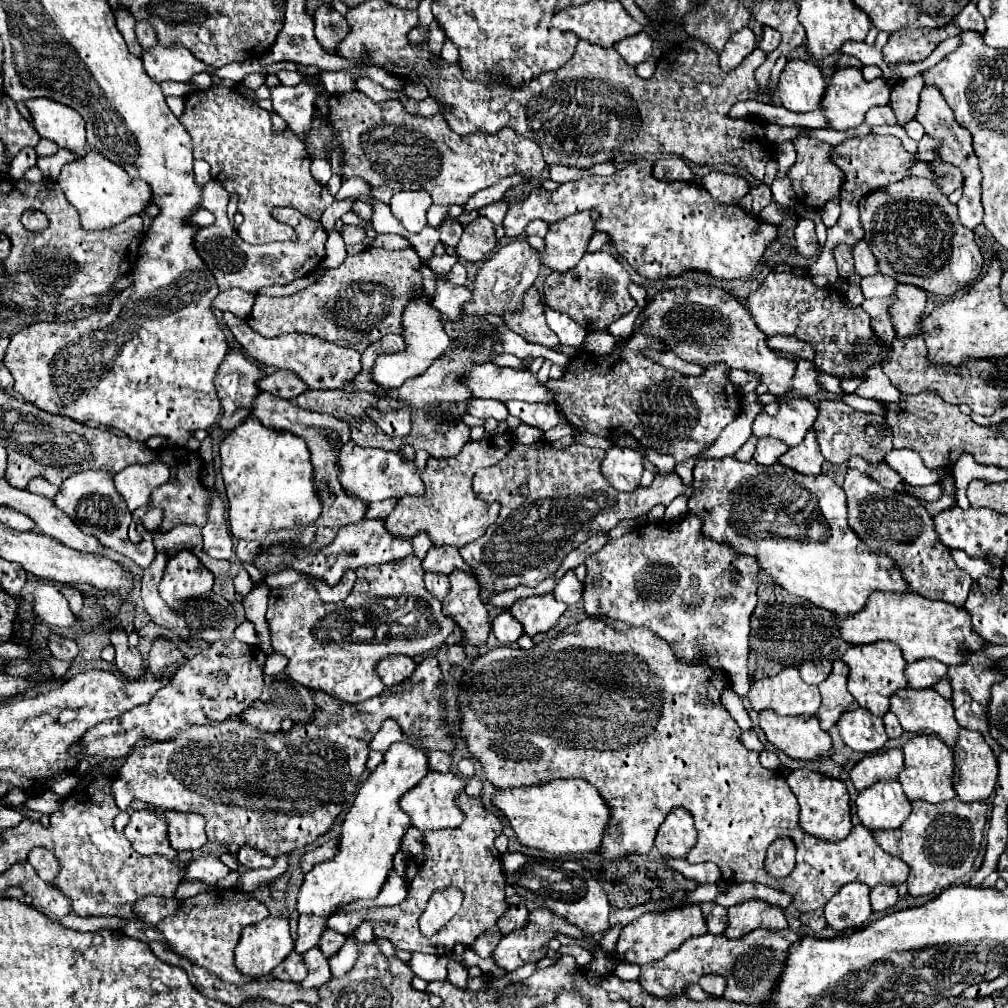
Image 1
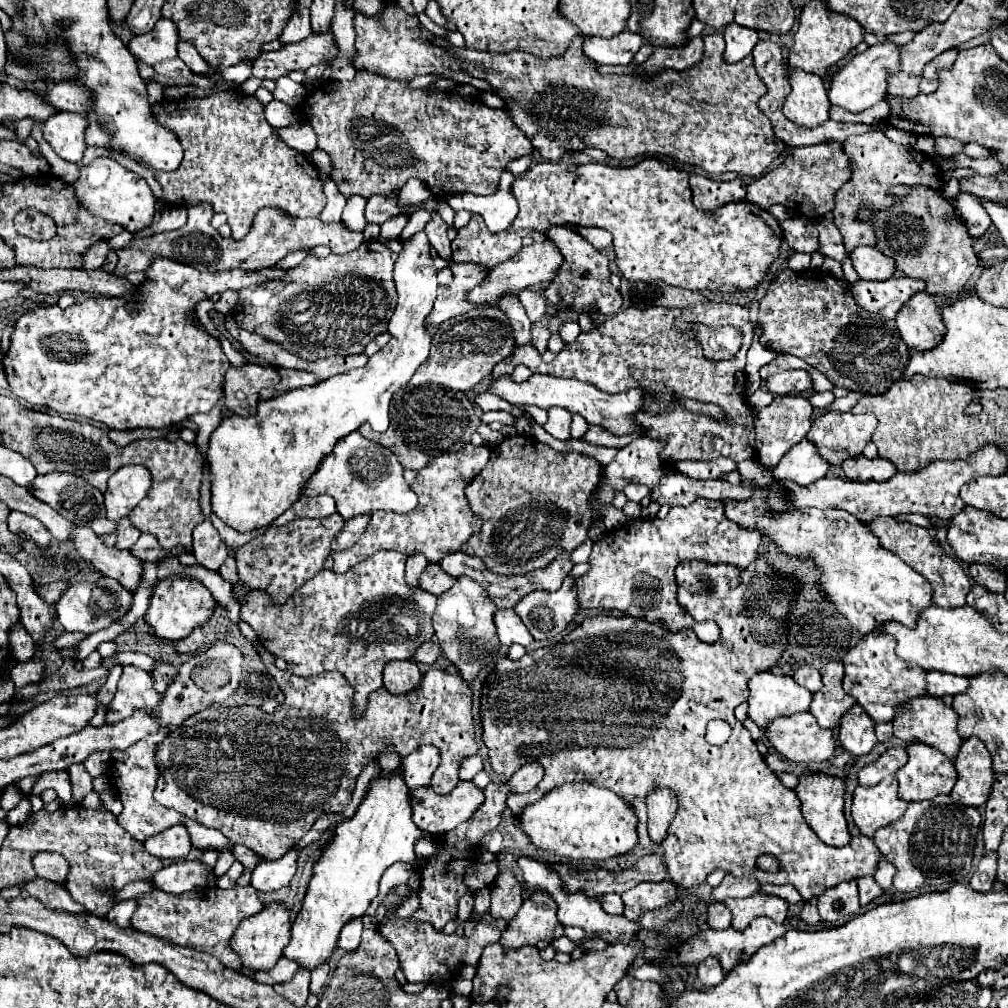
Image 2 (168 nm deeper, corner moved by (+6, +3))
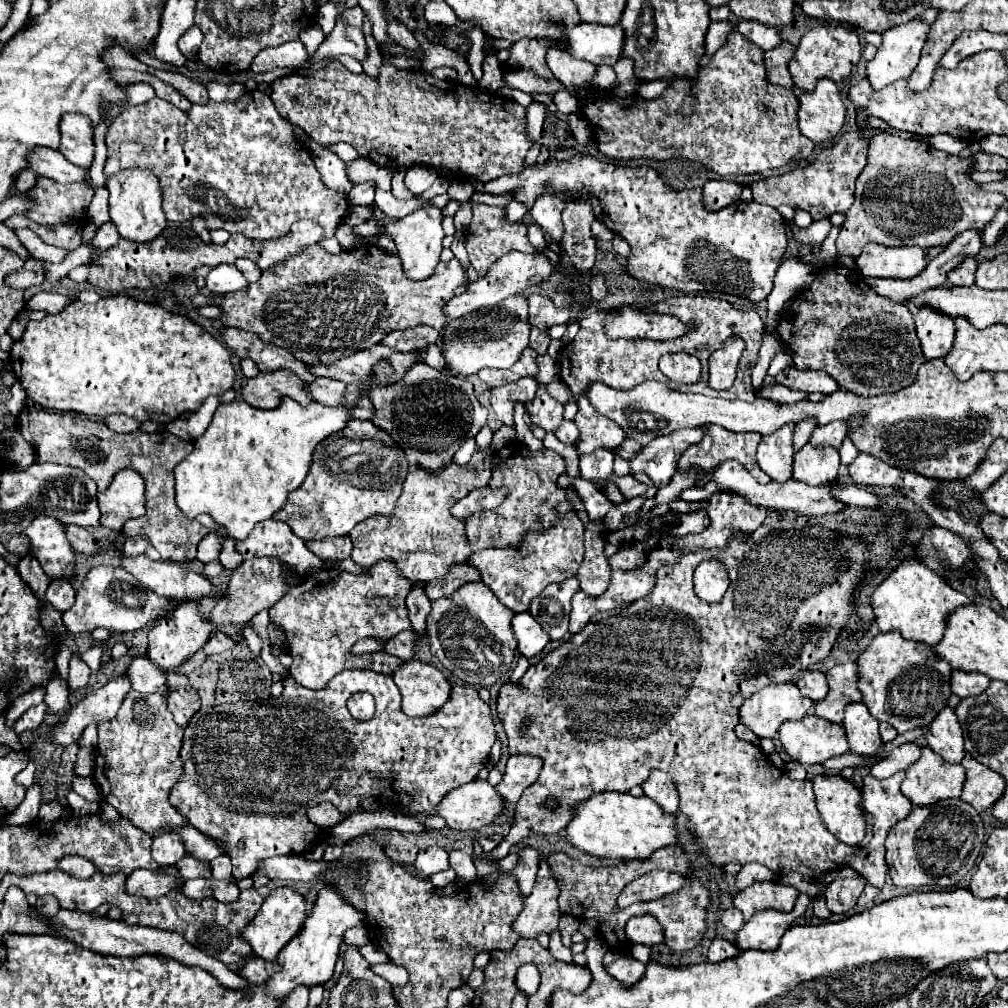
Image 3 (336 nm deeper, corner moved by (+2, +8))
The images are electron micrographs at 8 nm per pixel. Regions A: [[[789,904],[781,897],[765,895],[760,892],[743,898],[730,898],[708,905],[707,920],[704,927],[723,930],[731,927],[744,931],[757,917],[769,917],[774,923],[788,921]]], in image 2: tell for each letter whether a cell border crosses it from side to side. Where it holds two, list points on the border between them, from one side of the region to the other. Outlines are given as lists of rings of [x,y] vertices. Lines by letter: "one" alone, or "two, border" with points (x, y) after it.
A: two, border (722, 901), (730, 912), (731, 926)

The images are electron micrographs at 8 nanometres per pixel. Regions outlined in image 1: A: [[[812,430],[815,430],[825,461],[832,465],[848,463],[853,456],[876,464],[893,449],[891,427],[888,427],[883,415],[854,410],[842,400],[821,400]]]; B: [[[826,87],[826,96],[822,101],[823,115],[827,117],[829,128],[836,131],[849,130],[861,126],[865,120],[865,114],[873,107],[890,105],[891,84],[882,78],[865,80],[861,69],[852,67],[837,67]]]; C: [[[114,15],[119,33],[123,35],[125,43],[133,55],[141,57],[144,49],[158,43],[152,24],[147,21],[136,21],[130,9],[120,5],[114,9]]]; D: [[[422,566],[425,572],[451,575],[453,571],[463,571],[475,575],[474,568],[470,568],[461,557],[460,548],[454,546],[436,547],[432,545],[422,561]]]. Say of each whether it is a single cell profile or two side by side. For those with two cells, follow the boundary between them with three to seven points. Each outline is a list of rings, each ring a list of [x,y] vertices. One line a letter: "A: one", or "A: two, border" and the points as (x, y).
A: one
B: one
C: two, border (136, 21), (133, 28), (135, 38), (144, 48)
D: one

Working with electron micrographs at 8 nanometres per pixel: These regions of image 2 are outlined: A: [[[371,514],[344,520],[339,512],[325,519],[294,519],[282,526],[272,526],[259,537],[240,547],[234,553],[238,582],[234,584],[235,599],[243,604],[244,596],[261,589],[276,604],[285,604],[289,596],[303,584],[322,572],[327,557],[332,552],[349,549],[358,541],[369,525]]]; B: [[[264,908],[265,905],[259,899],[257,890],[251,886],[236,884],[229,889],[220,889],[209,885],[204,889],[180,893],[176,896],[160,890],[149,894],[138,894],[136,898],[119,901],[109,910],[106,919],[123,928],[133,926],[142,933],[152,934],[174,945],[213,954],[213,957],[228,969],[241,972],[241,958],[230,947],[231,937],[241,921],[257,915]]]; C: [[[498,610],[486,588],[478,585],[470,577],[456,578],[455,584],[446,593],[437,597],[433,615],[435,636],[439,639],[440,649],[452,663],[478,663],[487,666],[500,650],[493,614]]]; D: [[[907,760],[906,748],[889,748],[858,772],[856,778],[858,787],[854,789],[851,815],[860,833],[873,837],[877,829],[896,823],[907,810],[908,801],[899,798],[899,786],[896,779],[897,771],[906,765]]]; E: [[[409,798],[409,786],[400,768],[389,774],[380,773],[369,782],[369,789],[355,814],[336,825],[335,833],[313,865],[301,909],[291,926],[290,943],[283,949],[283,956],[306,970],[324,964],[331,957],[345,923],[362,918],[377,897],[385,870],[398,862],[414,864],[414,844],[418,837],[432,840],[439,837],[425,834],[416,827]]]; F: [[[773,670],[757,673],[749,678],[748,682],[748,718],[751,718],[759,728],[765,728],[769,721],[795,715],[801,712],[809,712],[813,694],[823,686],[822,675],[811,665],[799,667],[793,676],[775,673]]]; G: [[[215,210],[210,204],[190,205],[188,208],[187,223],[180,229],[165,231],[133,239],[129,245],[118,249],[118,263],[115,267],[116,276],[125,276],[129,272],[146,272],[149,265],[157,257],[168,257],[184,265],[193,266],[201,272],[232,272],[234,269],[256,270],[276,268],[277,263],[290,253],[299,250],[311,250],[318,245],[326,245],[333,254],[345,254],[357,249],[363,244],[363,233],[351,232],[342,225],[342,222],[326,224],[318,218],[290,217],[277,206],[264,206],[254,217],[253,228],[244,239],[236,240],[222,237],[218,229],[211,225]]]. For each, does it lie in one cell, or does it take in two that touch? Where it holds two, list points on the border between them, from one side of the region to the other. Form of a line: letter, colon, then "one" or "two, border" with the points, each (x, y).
A: two, border (346, 520), (331, 542), (330, 549), (332, 551)
B: two, border (136, 898), (137, 906), (130, 921), (132, 925)
C: one
D: two, border (895, 776), (887, 775), (876, 784), (858, 786)
E: one
F: two, border (793, 676), (792, 678), (804, 686), (811, 694)
G: one

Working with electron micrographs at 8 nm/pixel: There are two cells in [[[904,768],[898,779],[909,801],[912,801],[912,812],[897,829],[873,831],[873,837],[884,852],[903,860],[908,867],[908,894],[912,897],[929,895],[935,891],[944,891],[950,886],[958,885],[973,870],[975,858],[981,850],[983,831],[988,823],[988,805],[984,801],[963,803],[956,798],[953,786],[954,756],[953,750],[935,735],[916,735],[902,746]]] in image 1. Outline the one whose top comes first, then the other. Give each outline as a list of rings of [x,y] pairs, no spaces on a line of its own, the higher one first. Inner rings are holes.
[[[916,735],[902,746],[904,768],[898,779],[909,801],[925,800],[927,803],[939,804],[956,797],[953,786],[954,756],[953,750],[935,735]]]
[[[952,798],[939,804],[925,800],[912,801],[912,812],[897,829],[873,831],[873,837],[884,852],[903,860],[908,867],[908,894],[929,895],[958,885],[973,870],[981,850],[983,831],[988,823],[988,805],[984,801],[963,803]]]

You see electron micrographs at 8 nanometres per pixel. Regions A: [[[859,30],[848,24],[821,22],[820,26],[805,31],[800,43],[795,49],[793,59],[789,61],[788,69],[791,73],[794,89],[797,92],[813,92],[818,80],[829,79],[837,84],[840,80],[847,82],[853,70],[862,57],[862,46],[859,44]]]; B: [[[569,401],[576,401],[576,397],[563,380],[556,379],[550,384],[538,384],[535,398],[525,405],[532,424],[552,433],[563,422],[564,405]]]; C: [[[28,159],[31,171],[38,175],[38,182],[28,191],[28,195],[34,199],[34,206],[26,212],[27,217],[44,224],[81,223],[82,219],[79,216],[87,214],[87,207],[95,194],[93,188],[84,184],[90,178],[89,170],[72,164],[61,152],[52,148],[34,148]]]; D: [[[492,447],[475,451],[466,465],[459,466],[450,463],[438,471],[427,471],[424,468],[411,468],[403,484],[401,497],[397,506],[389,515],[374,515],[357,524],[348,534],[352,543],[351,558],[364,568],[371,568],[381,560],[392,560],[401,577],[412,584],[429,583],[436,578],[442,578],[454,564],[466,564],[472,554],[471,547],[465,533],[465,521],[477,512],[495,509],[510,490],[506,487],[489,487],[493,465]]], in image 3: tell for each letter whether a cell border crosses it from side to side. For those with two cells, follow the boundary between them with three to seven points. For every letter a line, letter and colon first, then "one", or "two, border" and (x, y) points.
A: one
B: two, border (546, 385), (545, 390), (563, 405)
C: two, border (38, 177), (46, 176), (61, 183), (83, 183)
D: two, border (487, 486), (484, 485), (472, 489), (450, 509), (449, 511), (455, 517), (464, 521)

